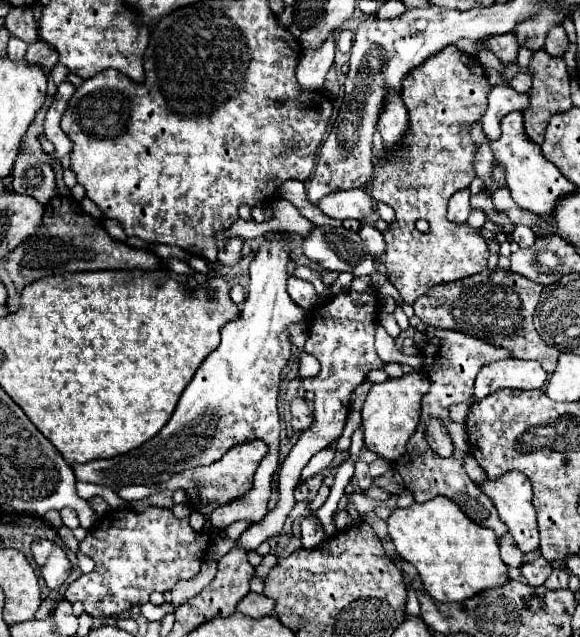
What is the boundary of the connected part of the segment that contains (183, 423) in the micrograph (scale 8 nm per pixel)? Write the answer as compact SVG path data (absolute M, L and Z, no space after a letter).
M277 233L273 241L267 239L259 247L249 265L251 283L239 319L229 321L221 329L219 347L209 353L191 383L185 387L169 423L153 439L129 453L89 463L73 463L71 467L77 481L107 485L113 491L127 485L163 483L173 473L211 465L235 443L263 439L267 441L268 452L255 472L251 490L243 499L215 509L210 519L215 527L223 529L233 521L247 519L249 523L259 523L265 517L267 499L271 497L271 477L279 467L279 377L291 357L291 341L285 327L293 321L303 321L305 317L305 309L295 305L285 289L285 281L289 277L289 253L291 245L285 241L285 233Z

